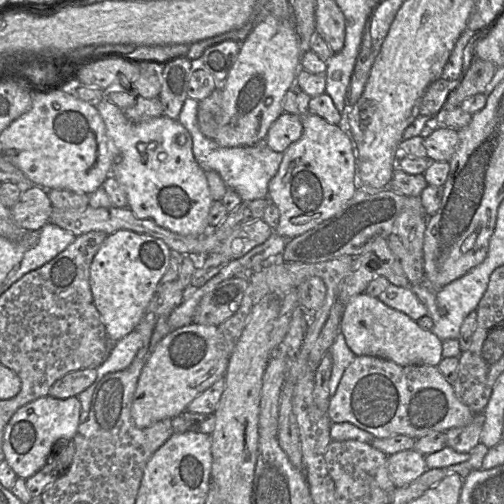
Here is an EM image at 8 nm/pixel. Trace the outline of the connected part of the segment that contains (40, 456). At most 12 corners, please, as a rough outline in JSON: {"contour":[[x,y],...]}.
{"contour":[[44,396],[5,427],[4,459],[27,480],[67,447],[81,423],[77,396]]}

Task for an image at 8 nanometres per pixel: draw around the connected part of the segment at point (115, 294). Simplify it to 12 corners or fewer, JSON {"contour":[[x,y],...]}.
{"contour":[[105,238],[90,289],[116,343],[141,320],[171,259],[160,239]]}

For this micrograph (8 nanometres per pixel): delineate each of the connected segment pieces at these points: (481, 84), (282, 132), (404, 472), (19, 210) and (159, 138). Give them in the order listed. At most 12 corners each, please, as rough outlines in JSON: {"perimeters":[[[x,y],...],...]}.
{"perimeters":[[[474,57],[443,108],[460,107],[485,93],[496,68]],[[283,111],[264,142],[284,152],[301,137],[301,117]],[[415,450],[389,455],[395,487],[412,483],[428,470]],[[23,189],[10,208],[15,223],[38,230],[50,219],[47,190]],[[103,99],[111,175],[140,220],[212,229],[192,137],[165,115],[139,123]]]}

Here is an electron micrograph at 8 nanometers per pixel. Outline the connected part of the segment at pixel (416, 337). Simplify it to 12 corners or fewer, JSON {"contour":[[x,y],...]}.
{"contour":[[366,293],[340,332],[356,356],[437,367],[443,342]]}

